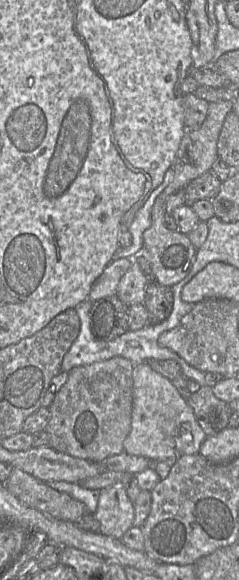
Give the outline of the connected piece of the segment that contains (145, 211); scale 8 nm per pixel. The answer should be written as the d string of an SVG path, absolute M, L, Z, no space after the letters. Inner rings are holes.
M171 167L166 171L162 183L150 194L142 207L134 215L129 231L132 235L132 244L127 248L118 248L112 261L120 258L131 258L144 249L143 233L151 226L151 211L157 197L166 189L173 179Z

